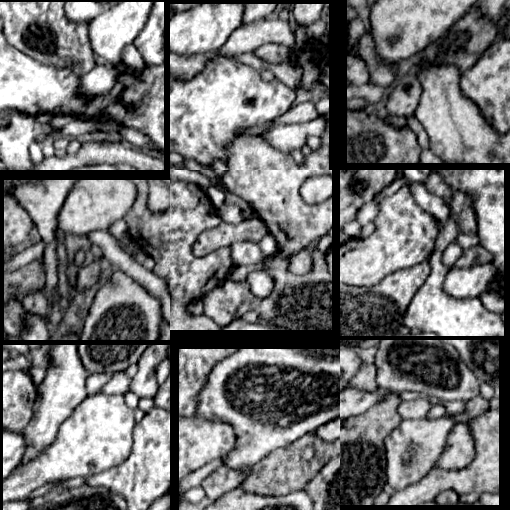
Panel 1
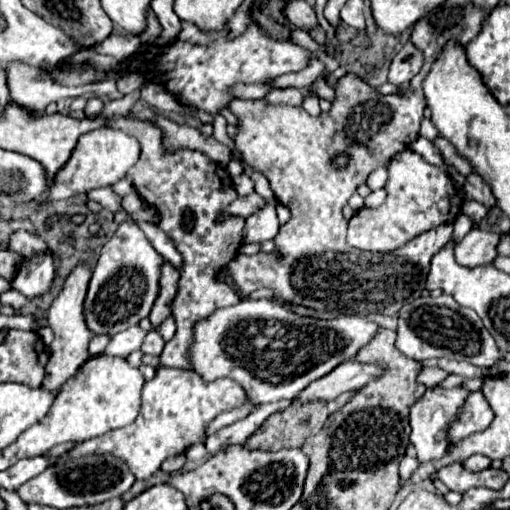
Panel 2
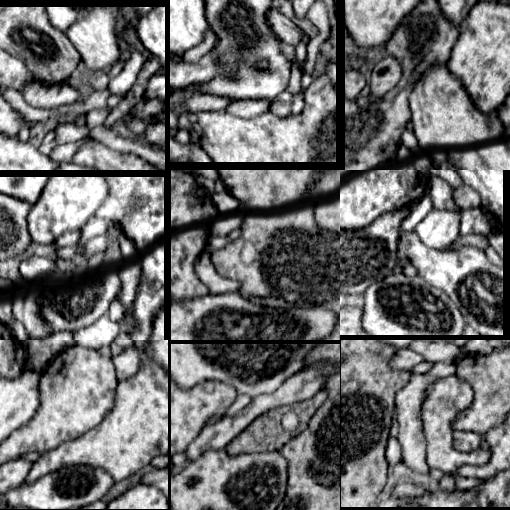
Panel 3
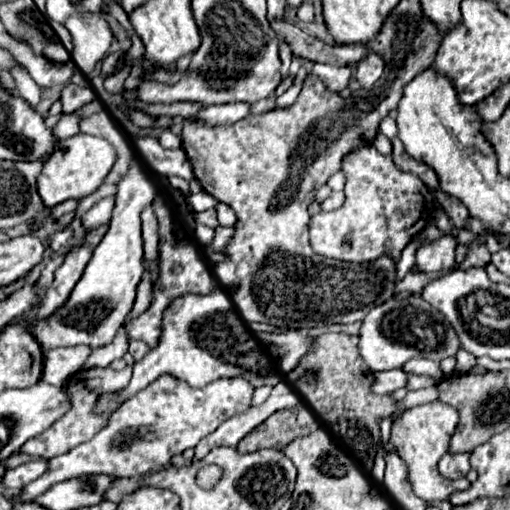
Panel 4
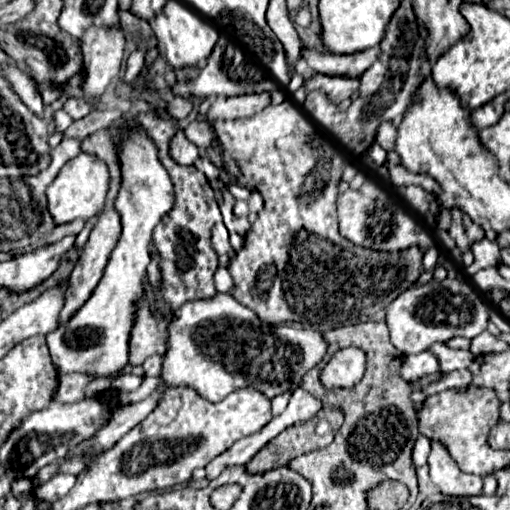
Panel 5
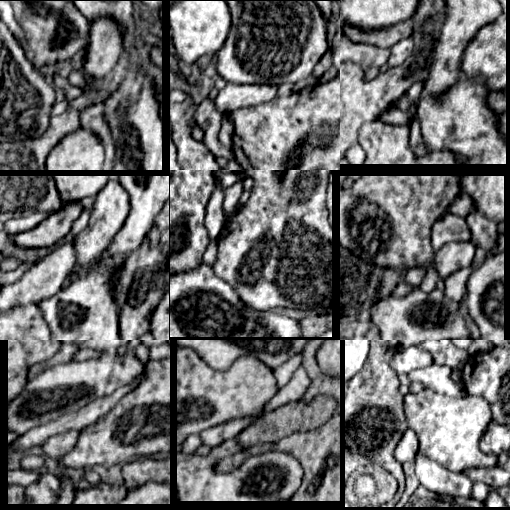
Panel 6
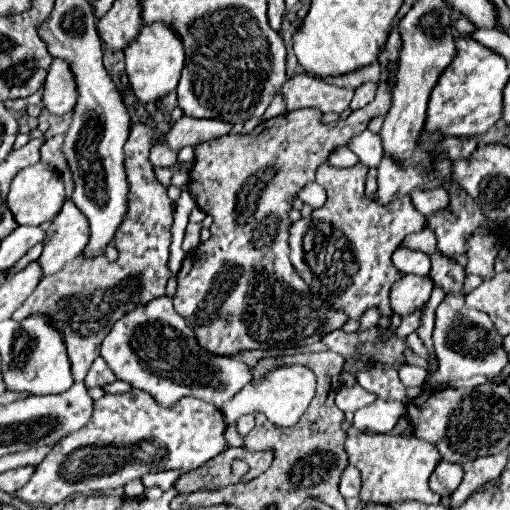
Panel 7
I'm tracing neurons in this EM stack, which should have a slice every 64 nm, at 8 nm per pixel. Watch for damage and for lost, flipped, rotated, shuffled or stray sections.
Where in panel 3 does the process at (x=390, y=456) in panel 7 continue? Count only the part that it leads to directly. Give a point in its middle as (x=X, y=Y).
(x=451, y=396)

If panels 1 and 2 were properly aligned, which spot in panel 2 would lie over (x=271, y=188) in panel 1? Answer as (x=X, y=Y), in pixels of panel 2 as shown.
(x=289, y=161)

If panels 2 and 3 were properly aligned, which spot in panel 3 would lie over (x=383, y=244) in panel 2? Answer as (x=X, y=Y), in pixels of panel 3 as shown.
(x=347, y=218)

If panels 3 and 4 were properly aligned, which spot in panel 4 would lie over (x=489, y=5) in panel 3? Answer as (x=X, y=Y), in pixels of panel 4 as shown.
(x=477, y=0)

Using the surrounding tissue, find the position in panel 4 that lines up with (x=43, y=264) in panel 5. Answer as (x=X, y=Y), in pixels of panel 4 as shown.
(x=34, y=243)

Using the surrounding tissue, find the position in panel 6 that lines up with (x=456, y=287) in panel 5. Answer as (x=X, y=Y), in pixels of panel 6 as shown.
(x=445, y=296)

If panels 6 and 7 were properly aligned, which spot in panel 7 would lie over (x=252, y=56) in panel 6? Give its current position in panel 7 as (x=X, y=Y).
(x=208, y=91)

